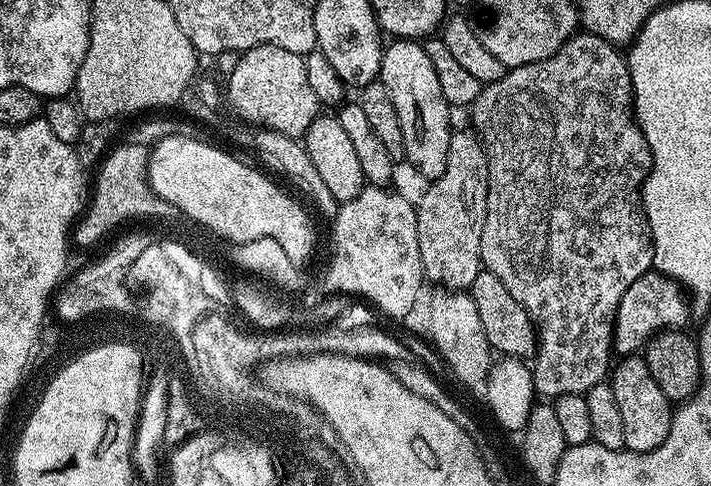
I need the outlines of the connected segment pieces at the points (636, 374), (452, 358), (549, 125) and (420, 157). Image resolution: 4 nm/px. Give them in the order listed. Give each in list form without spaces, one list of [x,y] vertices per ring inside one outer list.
[[[643,355],[617,359],[610,372],[610,383],[618,411],[622,414],[622,430],[626,434],[624,448],[630,452],[653,452],[662,446],[662,442],[666,442],[666,434],[670,434],[674,408],[666,394],[662,394],[662,386],[654,382],[654,374],[650,374]]]
[[[444,290],[432,300],[432,309],[428,312],[428,332],[432,335],[431,347],[441,361],[448,363],[450,371],[456,375],[460,384],[476,392],[488,383],[488,371],[494,363],[494,353],[486,342],[482,331],[482,321],[478,319],[478,310],[474,307],[474,298],[464,290]]]
[[[573,34],[550,58],[525,62],[517,68],[507,69],[504,76],[498,82],[483,85],[478,98],[470,105],[473,124],[471,124],[471,127],[474,129],[476,135],[480,137],[480,143],[484,146],[484,153],[488,156],[488,197],[486,198],[486,222],[482,226],[482,238],[480,239],[480,263],[486,271],[494,274],[494,278],[498,278],[498,282],[502,282],[502,286],[506,286],[506,290],[510,290],[510,295],[514,298],[514,302],[521,304],[526,310],[526,314],[530,314],[532,324],[536,327],[536,355],[531,357],[530,360],[532,384],[536,387],[537,393],[544,398],[555,398],[565,396],[566,394],[574,394],[575,396],[587,394],[595,384],[605,383],[606,377],[610,372],[608,355],[611,357],[614,352],[612,347],[612,331],[614,330],[614,322],[616,321],[618,302],[622,302],[622,294],[626,294],[626,290],[630,290],[630,286],[634,286],[634,282],[638,282],[638,278],[642,278],[642,274],[646,274],[652,268],[652,235],[648,229],[648,219],[644,213],[644,202],[642,199],[644,182],[648,178],[649,170],[652,169],[652,151],[634,115],[632,106],[632,79],[630,78],[628,61],[625,53],[617,45],[611,44],[608,40],[603,40],[601,36],[591,34],[580,35]]]
[[[399,38],[393,39],[391,43],[382,54],[378,80],[386,86],[386,90],[390,90],[394,110],[398,110],[407,163],[412,163],[417,174],[425,176],[425,181],[431,182],[446,170],[446,150],[450,150],[450,138],[454,131],[454,125],[448,121],[450,106],[442,94],[438,74],[434,74],[430,54],[426,54],[424,44]]]

